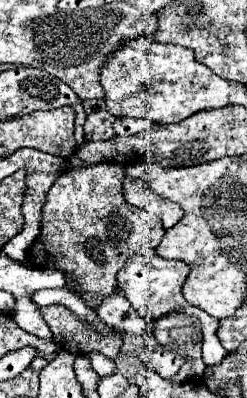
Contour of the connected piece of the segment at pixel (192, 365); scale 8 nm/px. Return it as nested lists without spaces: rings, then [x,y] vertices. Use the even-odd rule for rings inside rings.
[[[172,312],[162,316],[160,320],[154,320],[152,332],[158,344],[184,356],[182,370],[178,370],[178,374],[174,374],[170,382],[200,380],[204,376],[206,364],[202,362],[202,330],[198,318]]]

